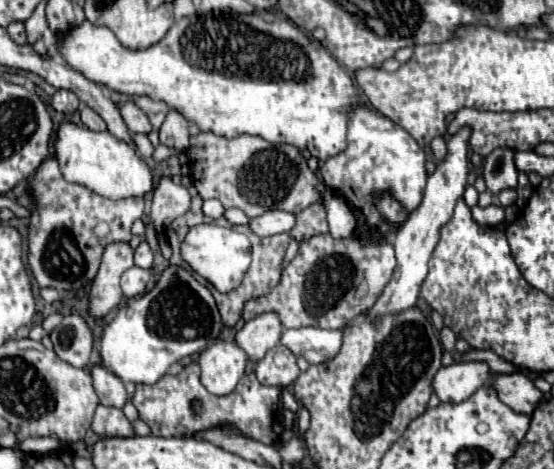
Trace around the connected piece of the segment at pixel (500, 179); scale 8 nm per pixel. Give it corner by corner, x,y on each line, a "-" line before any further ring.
498,147
486,159
482,167
484,181
488,189
498,195
504,189
516,189
518,185
518,171
514,165
514,151

